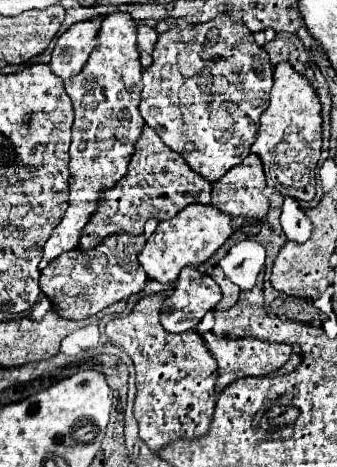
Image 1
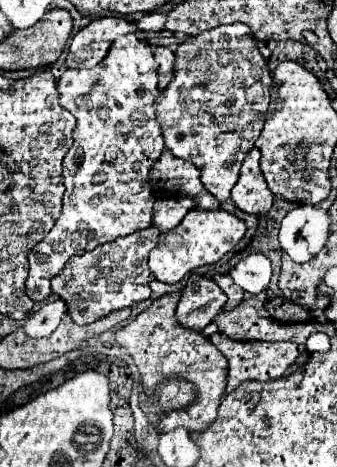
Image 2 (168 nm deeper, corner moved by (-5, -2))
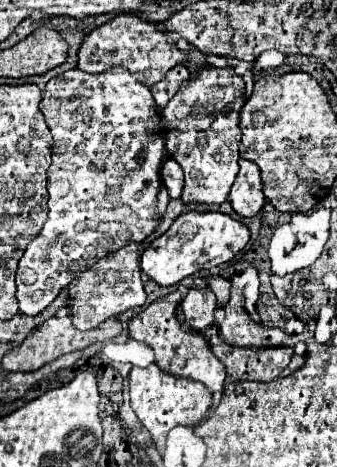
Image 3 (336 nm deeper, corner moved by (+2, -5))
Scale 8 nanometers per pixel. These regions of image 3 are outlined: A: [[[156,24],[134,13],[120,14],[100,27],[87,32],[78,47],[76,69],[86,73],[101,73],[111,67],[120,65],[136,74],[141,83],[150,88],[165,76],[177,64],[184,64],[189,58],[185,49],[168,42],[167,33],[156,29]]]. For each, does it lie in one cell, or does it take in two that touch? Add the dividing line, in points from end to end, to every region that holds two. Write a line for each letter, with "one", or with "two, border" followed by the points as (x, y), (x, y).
A: one

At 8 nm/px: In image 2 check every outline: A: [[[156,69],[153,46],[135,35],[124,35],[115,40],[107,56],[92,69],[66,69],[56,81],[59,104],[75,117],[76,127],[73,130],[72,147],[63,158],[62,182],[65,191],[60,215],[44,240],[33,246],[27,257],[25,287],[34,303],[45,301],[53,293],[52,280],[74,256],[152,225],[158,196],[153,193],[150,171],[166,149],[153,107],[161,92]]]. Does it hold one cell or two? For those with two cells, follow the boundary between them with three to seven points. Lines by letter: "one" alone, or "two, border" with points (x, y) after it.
A: one

